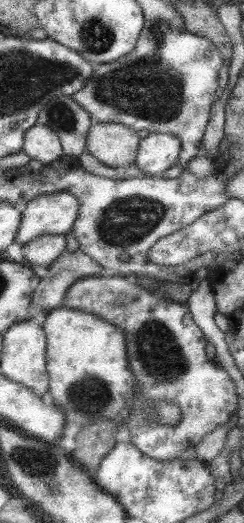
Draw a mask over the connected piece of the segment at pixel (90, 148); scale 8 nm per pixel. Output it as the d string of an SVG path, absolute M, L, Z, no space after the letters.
M117 123L91 125L85 151L103 165L117 168L135 161L141 141L137 132Z

